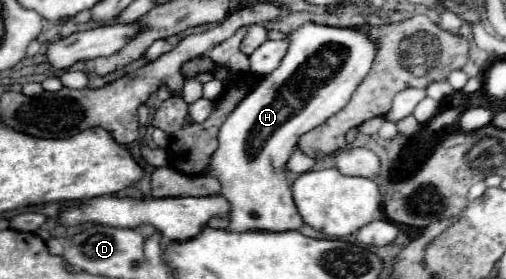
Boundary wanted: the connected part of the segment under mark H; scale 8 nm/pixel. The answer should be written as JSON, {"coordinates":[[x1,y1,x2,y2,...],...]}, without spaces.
{"coordinates":[[305,24,291,32,291,46,281,66,271,72,223,122,219,132,219,148,211,158,207,176,221,180,221,194,231,202,231,222,227,230,265,230,265,232,287,232,299,230,305,222,301,220,297,206,291,196,291,188,285,178,285,162,297,146,297,138,319,124,323,124,331,114,339,112,349,100,359,82,369,72,375,58,375,44,363,32,347,28,327,28]]}

